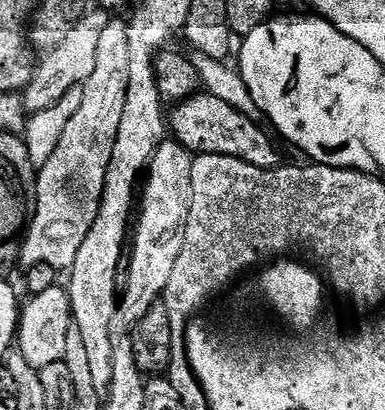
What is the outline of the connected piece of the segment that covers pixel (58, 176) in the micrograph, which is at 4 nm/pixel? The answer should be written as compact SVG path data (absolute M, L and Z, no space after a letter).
M112 20L108 28L104 28L96 51L96 68L92 76L81 83L84 100L76 116L68 120L68 128L64 128L64 136L60 138L60 144L56 144L52 160L40 167L36 205L24 234L23 267L52 264L56 271L69 271L68 264L76 258L76 252L80 252L80 244L84 244L86 234L100 212L100 191L106 182L112 148L120 132L124 100L128 100L128 80L132 76L132 48L128 42L128 30L129 25L118 20Z

